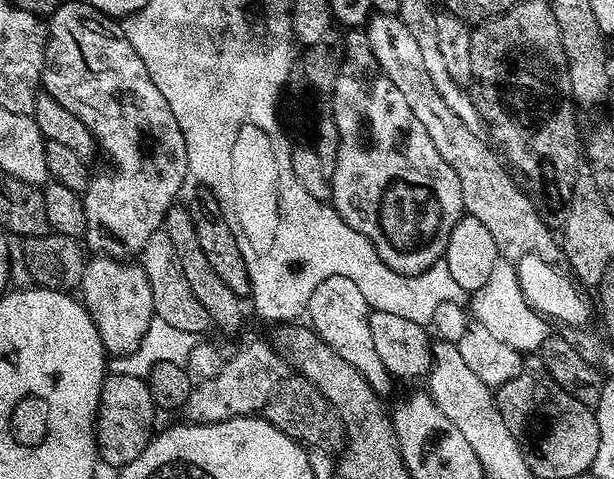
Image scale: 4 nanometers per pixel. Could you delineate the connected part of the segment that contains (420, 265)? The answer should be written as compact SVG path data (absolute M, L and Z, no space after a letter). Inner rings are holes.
M361 28L350 29L344 35L344 40L345 59L341 65L339 80L335 80L335 88L331 95L333 101L331 116L339 128L341 137L337 167L331 172L331 205L347 225L355 228L355 232L367 236L367 240L371 240L375 252L379 252L387 268L400 274L419 274L444 259L452 229L462 218L465 206L463 192L460 191L459 176L452 170L451 164L440 156L426 128L419 124L418 117L411 112L406 97L395 88L395 84L388 79L388 76L382 73L368 44L366 31ZM407 160L413 160L413 166L409 166L413 168L411 174L405 174ZM397 174L433 186L437 194L437 204L433 204L433 210L375 210L379 196L375 194L373 184L381 186L385 180L399 182L401 178L397 178Z

